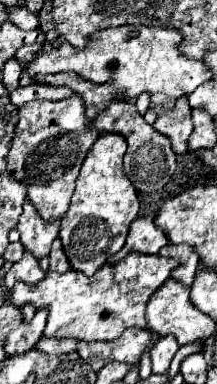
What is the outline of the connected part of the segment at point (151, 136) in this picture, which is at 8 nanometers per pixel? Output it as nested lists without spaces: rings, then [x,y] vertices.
[[[122,101],[112,103],[104,113],[100,113],[96,117],[94,125],[96,125],[98,131],[120,133],[120,135],[126,137],[128,153],[124,157],[124,173],[138,191],[142,191],[142,193],[160,191],[172,179],[172,175],[176,171],[176,153],[170,147],[170,139],[160,135],[152,125],[148,125],[144,121],[144,117],[138,113],[134,101],[130,101],[130,103],[122,103]]]

